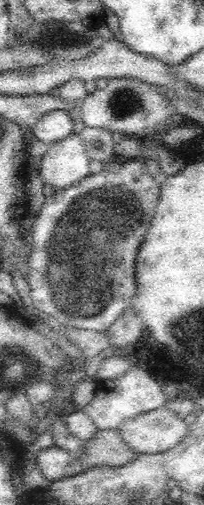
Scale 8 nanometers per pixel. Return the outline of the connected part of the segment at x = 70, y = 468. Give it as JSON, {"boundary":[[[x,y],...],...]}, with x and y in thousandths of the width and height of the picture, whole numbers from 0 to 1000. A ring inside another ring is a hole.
{"boundary":[[[270,881],[201,889],[181,897],[172,925],[201,933],[225,954],[358,945],[417,931],[397,913],[358,911],[333,893]]]}

